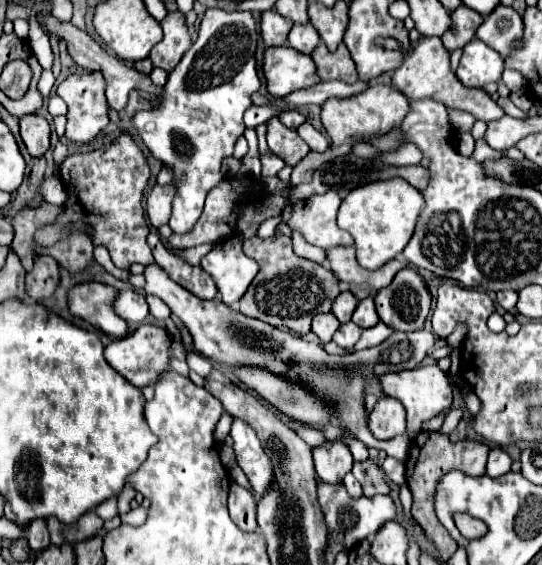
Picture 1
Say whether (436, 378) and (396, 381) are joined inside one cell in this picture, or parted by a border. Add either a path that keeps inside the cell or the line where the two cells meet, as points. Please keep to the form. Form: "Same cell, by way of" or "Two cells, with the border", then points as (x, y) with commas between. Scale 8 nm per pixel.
Same cell, by way of (416, 386)

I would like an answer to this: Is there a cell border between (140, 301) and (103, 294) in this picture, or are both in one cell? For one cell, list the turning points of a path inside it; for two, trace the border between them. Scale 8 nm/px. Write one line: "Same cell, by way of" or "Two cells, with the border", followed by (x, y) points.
Two cells, with the border (117, 291), (117, 296), (113, 303), (113, 309), (114, 312), (116, 312), (116, 314), (120, 316), (122, 320), (125, 320), (128, 324)

